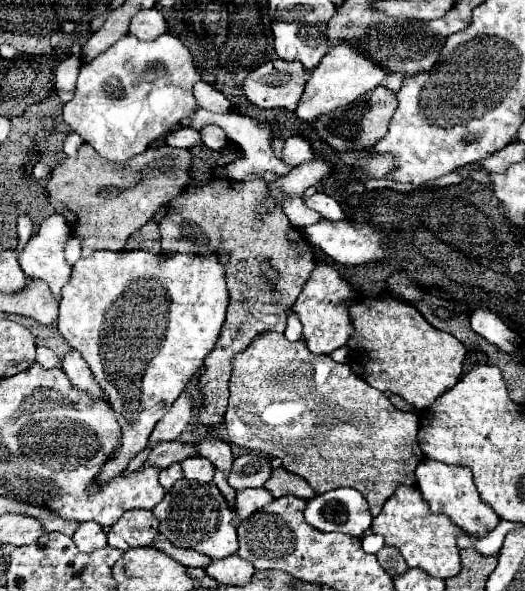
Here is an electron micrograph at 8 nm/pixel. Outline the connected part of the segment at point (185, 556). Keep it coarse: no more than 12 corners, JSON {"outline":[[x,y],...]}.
{"outline":[[157,538],[151,548],[157,548],[183,566],[205,568],[209,558],[183,550],[167,540]]}

